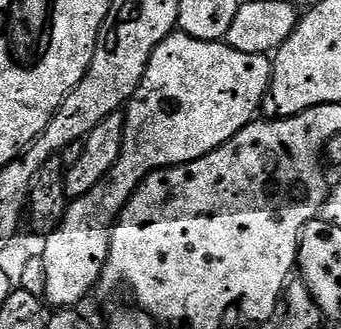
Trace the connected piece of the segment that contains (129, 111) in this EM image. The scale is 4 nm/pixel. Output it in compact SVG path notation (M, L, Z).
M174 31L167 39L163 39L163 43L159 43L159 47L155 47L135 95L123 110L123 147L115 167L111 167L111 171L107 171L107 175L103 175L103 179L99 179L99 183L87 191L87 195L72 198L68 202L59 227L47 234L45 246L39 250L47 301L54 310L80 306L80 301L92 291L93 285L95 289L100 282L101 272L109 258L109 237L113 234L113 226L117 224L117 218L121 216L133 192L157 169L186 165L188 161L223 147L223 143L239 135L239 131L250 125L262 112L272 78L273 63L266 54L235 51L224 40L204 41Z

